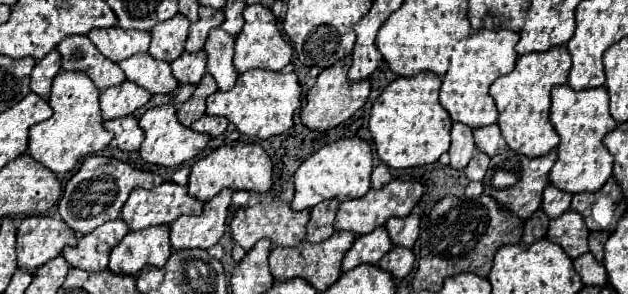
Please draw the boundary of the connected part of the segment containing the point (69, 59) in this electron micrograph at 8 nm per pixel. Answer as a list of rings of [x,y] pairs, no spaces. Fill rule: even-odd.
[[[66,36],[62,44],[58,44],[58,52],[62,54],[64,70],[86,72],[98,90],[116,86],[126,80],[122,68],[116,62],[104,58],[88,36]]]

